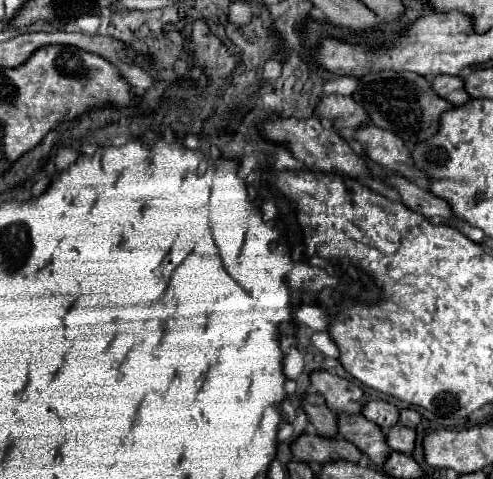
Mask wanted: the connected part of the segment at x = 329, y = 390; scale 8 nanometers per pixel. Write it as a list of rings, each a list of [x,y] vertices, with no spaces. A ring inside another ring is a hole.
[[[313,371],[309,381],[325,397],[333,413],[361,413],[361,405],[365,403],[363,391],[355,383],[327,371]]]

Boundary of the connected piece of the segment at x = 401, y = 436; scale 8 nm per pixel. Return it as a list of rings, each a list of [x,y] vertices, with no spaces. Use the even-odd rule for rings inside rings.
[[[393,425],[387,433],[387,445],[393,451],[401,451],[401,453],[411,453],[415,447],[415,429],[403,427],[403,425]]]

